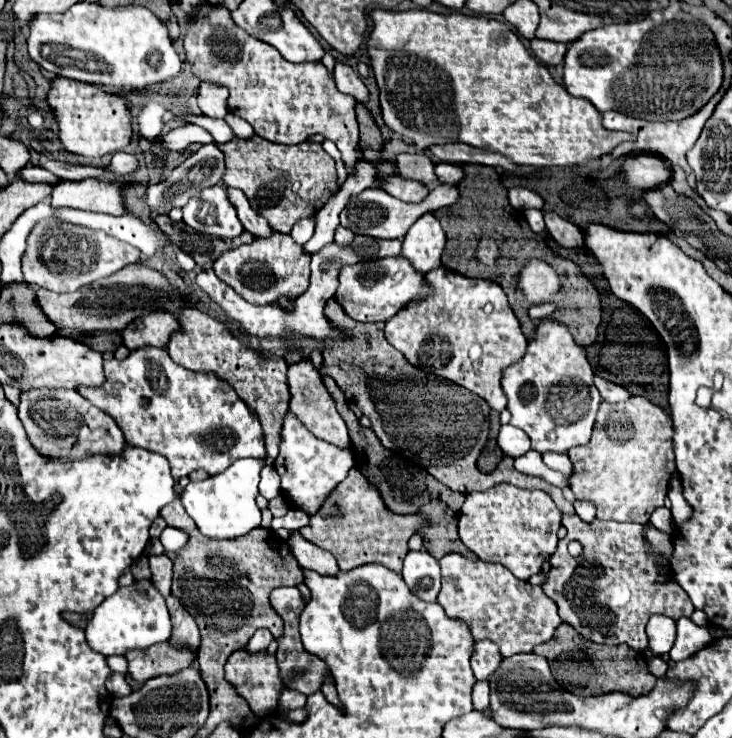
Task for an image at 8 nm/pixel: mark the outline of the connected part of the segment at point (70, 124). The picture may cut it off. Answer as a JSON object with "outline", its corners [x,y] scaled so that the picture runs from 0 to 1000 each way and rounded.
{"outline":[[[77,104],[71,110],[71,121],[66,126],[66,142],[74,148],[74,156],[82,169],[82,188],[90,205],[115,210],[115,213],[139,213],[145,207],[167,205],[178,186],[178,156],[175,142],[167,131],[137,123],[123,112],[98,110],[90,104]]]}

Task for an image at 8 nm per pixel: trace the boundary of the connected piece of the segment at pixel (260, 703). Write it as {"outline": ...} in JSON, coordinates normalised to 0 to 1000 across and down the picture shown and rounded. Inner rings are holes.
{"outline":[[[325,879],[309,896],[309,920],[331,939],[352,972],[369,969],[380,958],[380,942],[388,928],[374,888],[361,882],[342,890],[342,885]]]}

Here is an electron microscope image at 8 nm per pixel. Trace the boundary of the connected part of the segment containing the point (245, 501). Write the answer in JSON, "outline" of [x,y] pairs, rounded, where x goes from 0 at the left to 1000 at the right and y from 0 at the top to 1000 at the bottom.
{"outline":[[[325,622],[309,638],[273,654],[257,654],[250,664],[250,686],[281,728],[320,730],[355,714],[355,690],[350,684],[355,636],[361,627],[347,622]]]}

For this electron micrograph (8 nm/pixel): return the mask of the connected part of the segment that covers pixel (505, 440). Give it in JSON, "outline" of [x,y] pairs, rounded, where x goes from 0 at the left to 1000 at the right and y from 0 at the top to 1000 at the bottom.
{"outline":[[[686,576],[683,579],[680,603],[697,619],[710,619],[719,611],[724,611],[724,595],[719,592],[719,587],[708,579],[699,579],[699,576]]]}

